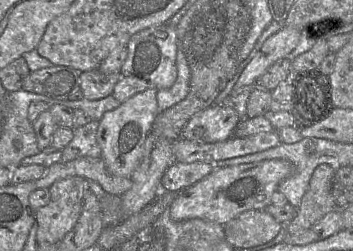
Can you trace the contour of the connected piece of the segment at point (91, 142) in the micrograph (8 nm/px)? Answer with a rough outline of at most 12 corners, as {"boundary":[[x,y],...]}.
{"boundary":[[99,121],[73,128],[60,162],[100,158]]}

